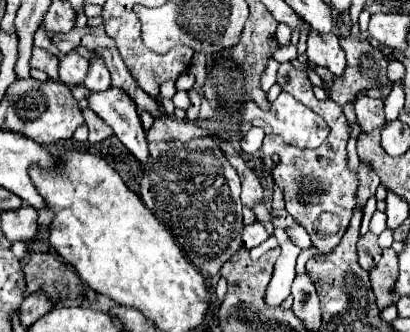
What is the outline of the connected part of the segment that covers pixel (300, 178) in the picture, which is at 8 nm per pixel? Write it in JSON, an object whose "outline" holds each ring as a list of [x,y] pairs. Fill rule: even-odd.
{"outline":[[[282,63],[278,69],[278,83],[284,91],[292,93],[298,101],[318,113],[330,125],[330,135],[318,149],[304,149],[302,153],[288,153],[288,145],[282,137],[275,134],[266,135],[262,145],[262,159],[272,171],[274,181],[284,191],[288,213],[310,233],[312,245],[322,253],[330,253],[342,239],[354,209],[354,195],[358,187],[358,177],[346,167],[346,141],[348,141],[348,121],[342,113],[342,107],[334,101],[318,101],[312,93],[312,83],[306,73],[294,69],[290,63]],[[272,157],[278,157],[278,165],[272,165]]]}

